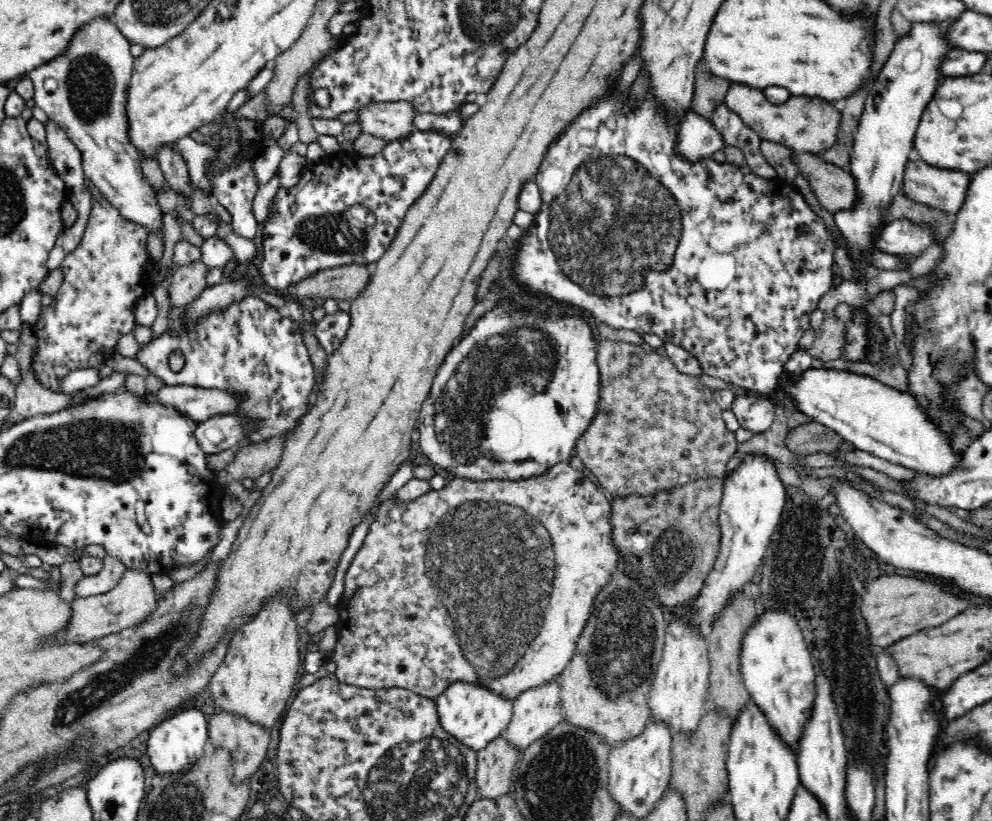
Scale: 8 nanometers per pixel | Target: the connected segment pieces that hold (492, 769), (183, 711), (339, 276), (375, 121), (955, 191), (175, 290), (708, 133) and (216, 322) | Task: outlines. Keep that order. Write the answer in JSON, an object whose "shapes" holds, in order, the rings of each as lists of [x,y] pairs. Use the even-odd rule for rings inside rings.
{"shapes":[[[[498,734],[477,751],[475,783],[479,788],[479,797],[498,798],[512,792],[512,772],[518,762],[518,752],[504,734]]],[[[197,706],[178,707],[176,712],[172,712],[162,722],[158,722],[150,731],[147,740],[147,753],[152,766],[161,774],[164,772],[177,774],[188,770],[192,764],[196,764],[196,760],[202,756],[204,744],[208,740],[207,722],[204,713]]],[[[346,264],[317,271],[312,277],[304,277],[295,287],[283,291],[300,298],[335,298],[349,300],[358,298],[370,280],[372,268],[366,264]]],[[[372,102],[359,110],[359,125],[364,133],[394,141],[408,138],[416,131],[414,117],[418,114],[411,102]]],[[[920,159],[909,161],[904,170],[903,191],[914,202],[929,204],[955,215],[964,204],[972,173],[938,168]]],[[[201,259],[190,261],[176,268],[168,285],[169,298],[173,306],[184,306],[195,301],[207,286],[209,267]]],[[[692,108],[685,114],[679,129],[680,136],[676,145],[681,154],[691,162],[704,156],[712,156],[714,152],[727,146],[712,120],[700,116]]],[[[246,296],[244,300],[232,302],[224,308],[212,310],[198,320],[190,322],[186,328],[169,327],[158,338],[152,339],[146,348],[137,353],[136,360],[144,365],[152,374],[161,378],[167,386],[192,386],[198,389],[220,389],[237,392],[244,399],[236,414],[240,417],[256,419],[253,424],[259,424],[245,444],[254,444],[268,440],[270,436],[286,434],[296,428],[298,421],[307,415],[309,397],[315,386],[315,371],[305,346],[304,335],[298,324],[289,316],[282,316],[274,307],[258,297]],[[180,351],[186,362],[180,372],[172,372],[168,366],[168,357],[172,352]]]]}

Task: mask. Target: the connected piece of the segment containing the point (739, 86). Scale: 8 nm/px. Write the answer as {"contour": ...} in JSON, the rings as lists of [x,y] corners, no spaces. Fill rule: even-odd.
{"contour":[[[731,82],[724,103],[742,118],[761,140],[786,145],[794,152],[819,155],[837,144],[842,110],[838,110],[831,101],[816,96],[790,95],[786,102],[774,104],[764,96],[761,89],[752,88],[741,82]]]}

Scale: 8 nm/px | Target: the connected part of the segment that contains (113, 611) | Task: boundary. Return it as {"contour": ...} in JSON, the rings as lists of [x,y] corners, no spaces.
{"contour":[[[126,568],[118,584],[104,592],[87,597],[75,597],[70,604],[71,618],[66,628],[62,628],[60,638],[48,640],[66,640],[66,642],[85,643],[93,639],[114,634],[124,628],[140,625],[146,621],[156,608],[156,592],[150,576],[137,568]]]}

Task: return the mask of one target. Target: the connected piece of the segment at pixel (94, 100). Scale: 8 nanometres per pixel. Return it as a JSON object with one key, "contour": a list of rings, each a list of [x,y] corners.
{"contour":[[[96,14],[88,26],[74,34],[70,46],[60,56],[25,76],[34,83],[35,106],[42,108],[81,152],[86,181],[96,186],[126,221],[144,227],[148,235],[161,234],[163,240],[164,212],[157,192],[142,174],[141,154],[130,141],[126,103],[134,61],[130,43],[114,21]]]}

